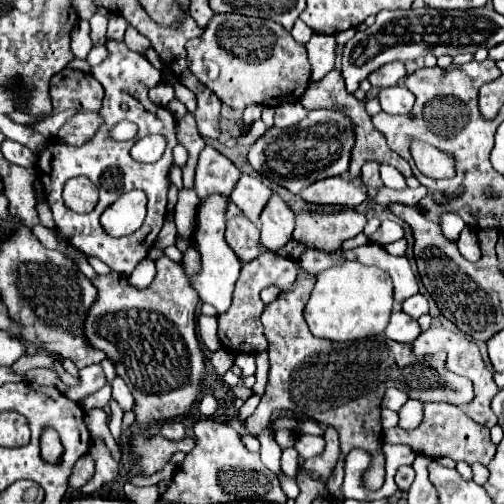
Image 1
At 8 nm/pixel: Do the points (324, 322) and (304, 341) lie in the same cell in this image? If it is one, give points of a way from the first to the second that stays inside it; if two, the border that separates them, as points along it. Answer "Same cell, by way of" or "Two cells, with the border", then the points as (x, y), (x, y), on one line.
Two cells, with the border (316, 276), (313, 292), (304, 310), (305, 321), (315, 337), (347, 342), (384, 334)

